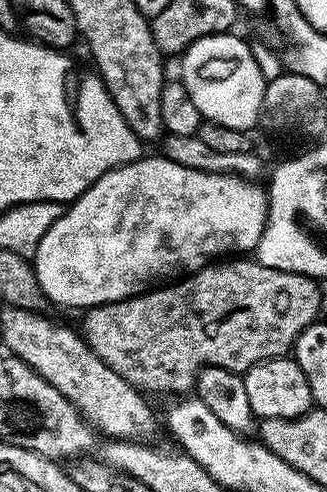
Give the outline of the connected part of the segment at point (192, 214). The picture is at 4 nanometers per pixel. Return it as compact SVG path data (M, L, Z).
M143 155L132 163L109 169L99 181L89 185L76 200L69 202L68 208L62 212L60 219L56 219L56 223L52 223L48 231L44 231L44 239L40 239L36 251L32 254L32 264L38 286L42 289L42 296L49 304L51 301L52 304L63 305L66 309L85 311L96 305L107 305L113 301L122 301L126 297L134 297L138 293L147 292L159 283L166 283L171 279L195 273L196 270L203 269L215 259L222 259L227 255L246 255L257 248L261 233L266 227L267 212L267 190L263 186L261 189L257 180L236 177L232 173L196 171L180 163L172 163L165 155L157 156Z

